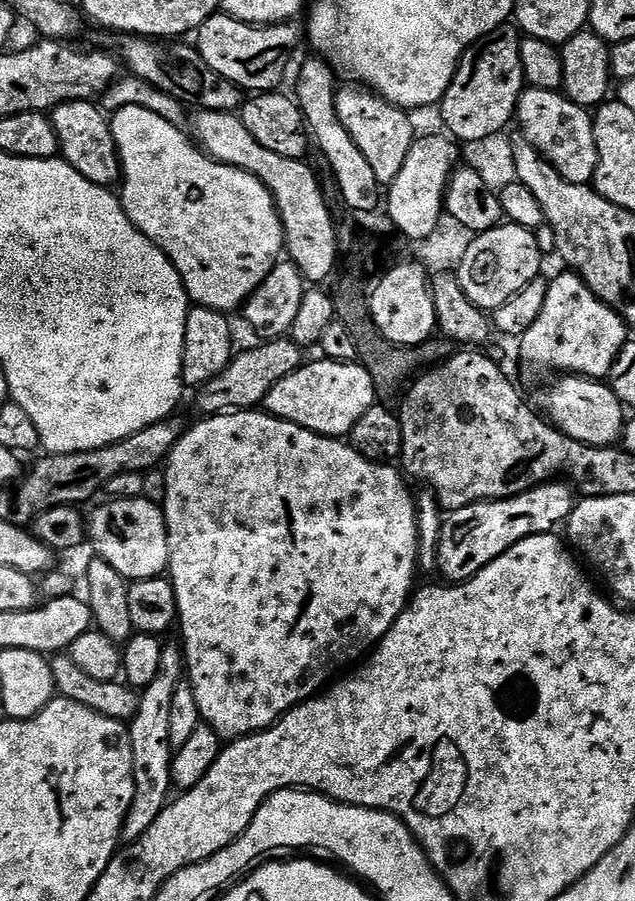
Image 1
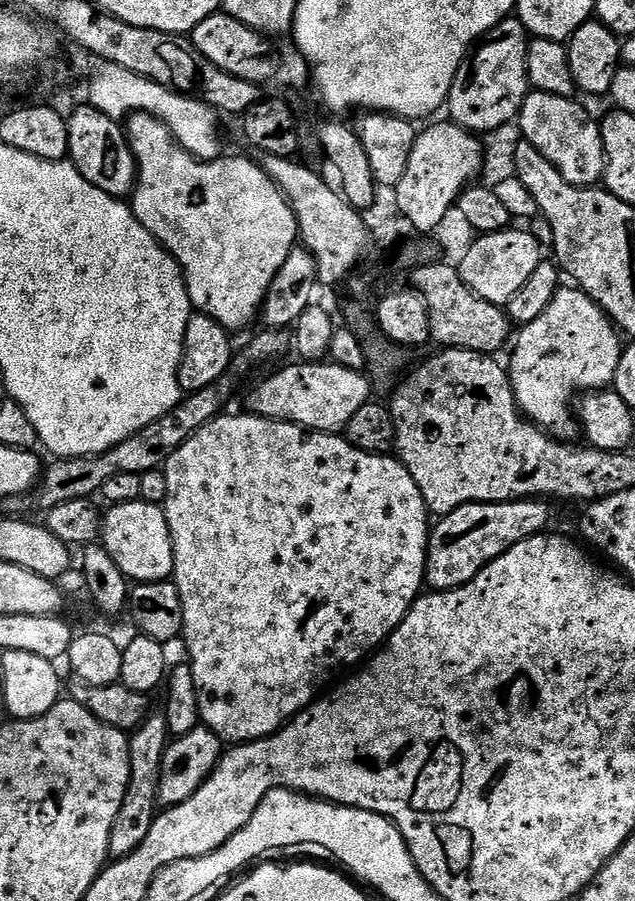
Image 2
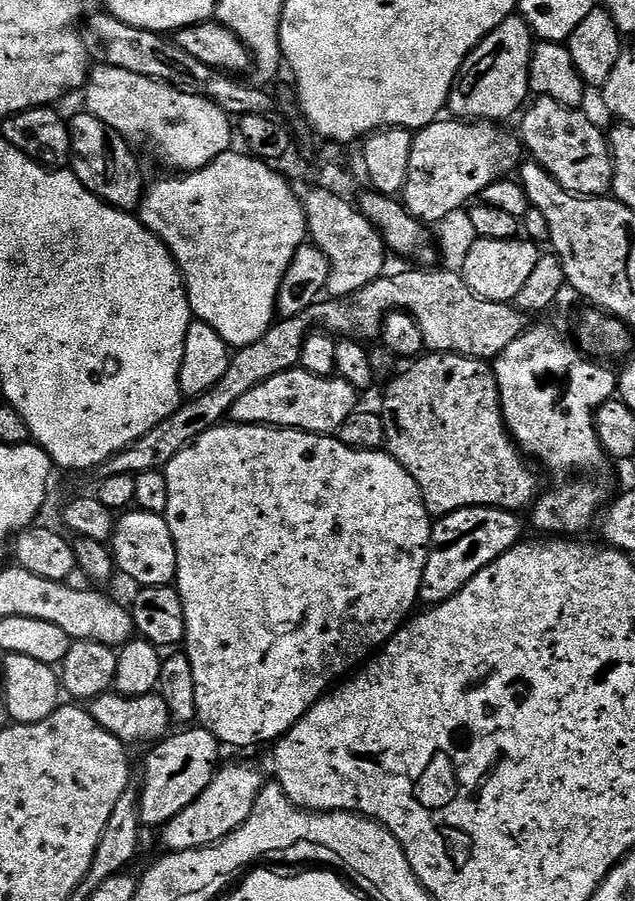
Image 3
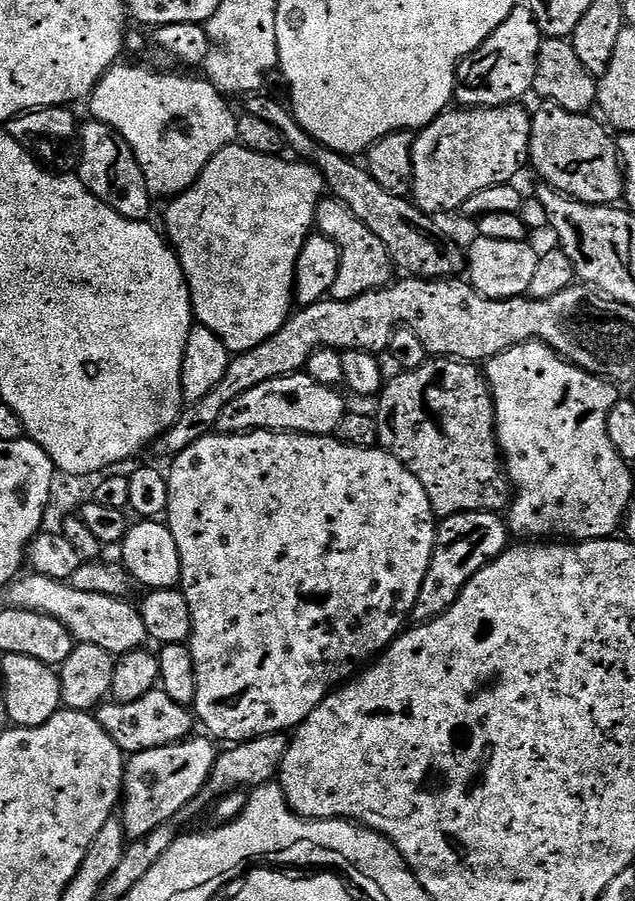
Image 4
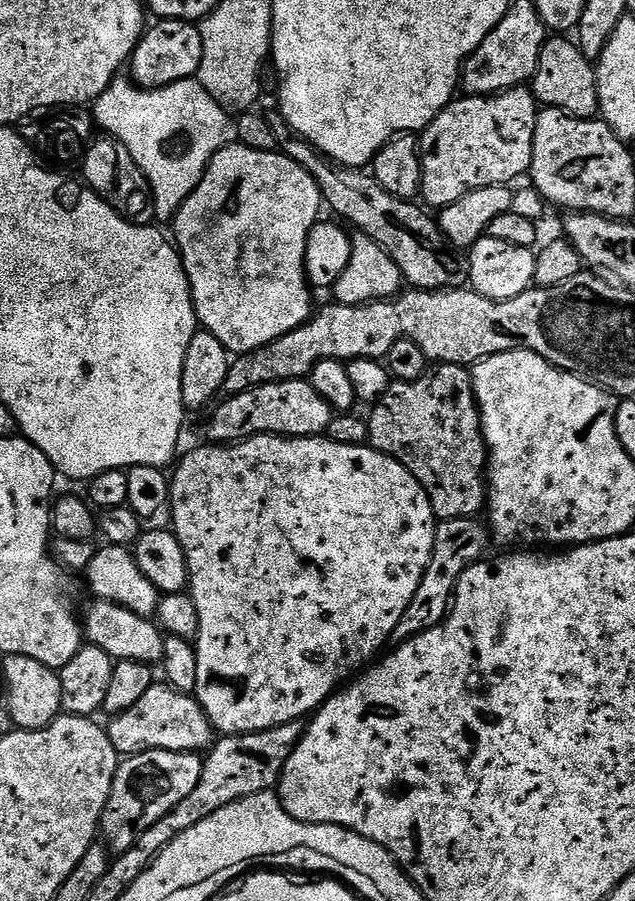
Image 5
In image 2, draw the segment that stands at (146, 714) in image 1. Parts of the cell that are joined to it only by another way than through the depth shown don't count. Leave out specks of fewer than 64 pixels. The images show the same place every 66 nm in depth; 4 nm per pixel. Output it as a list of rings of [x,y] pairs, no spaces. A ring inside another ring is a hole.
[[[163,714],[149,715],[148,719],[131,733],[128,738],[130,746],[130,782],[126,786],[126,798],[122,798],[122,810],[118,810],[118,818],[114,818],[114,830],[110,830],[109,857],[121,860],[134,850],[138,850],[150,834],[150,826],[158,815],[158,786],[164,765],[164,751],[170,743],[168,723]]]

